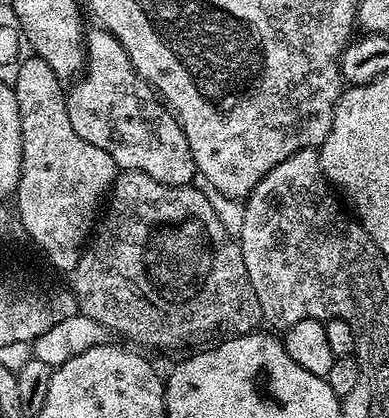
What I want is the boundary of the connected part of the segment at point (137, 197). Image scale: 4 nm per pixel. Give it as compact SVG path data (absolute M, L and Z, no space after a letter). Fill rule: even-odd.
M135 169L116 176L105 212L69 280L79 312L97 319L112 334L120 333L139 345L152 345L155 349L179 345L218 325L228 325L236 334L245 333L254 330L255 320L258 322L261 317L257 295L249 283L249 271L245 271L245 255L241 255L238 240L217 219L209 199L194 184L157 183L157 179Z

